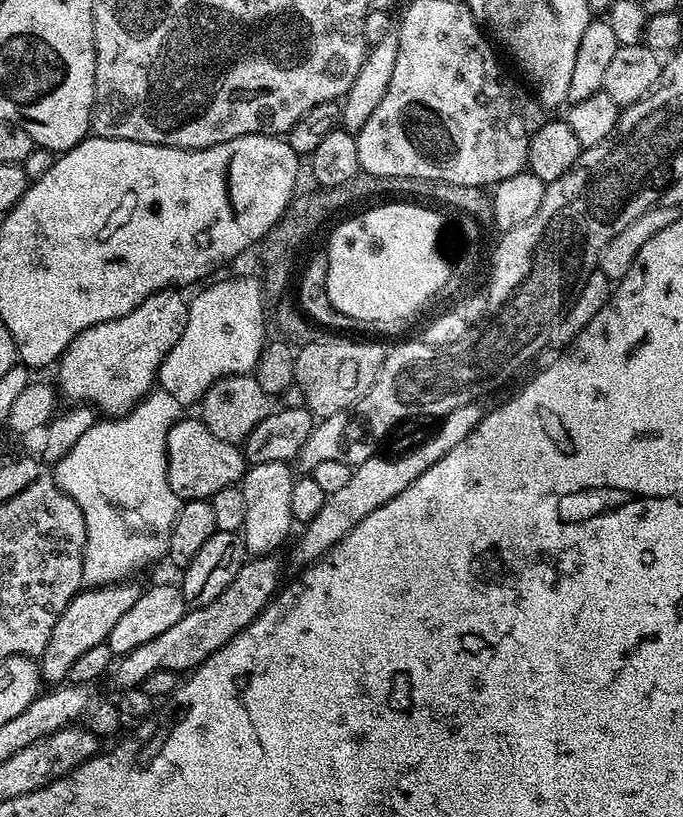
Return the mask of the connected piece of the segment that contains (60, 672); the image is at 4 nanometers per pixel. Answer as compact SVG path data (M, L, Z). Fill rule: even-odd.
M117 582L111 586L88 586L77 592L76 597L62 610L58 622L54 622L54 630L50 630L50 642L46 642L46 650L39 657L40 674L45 681L60 682L65 679L74 666L74 662L86 650L107 641L110 630L114 630L118 618L138 602L141 589L135 588L132 582Z

